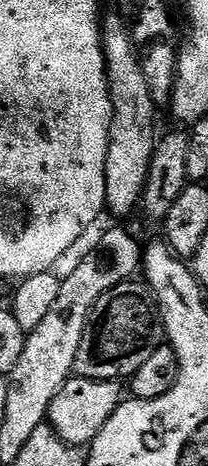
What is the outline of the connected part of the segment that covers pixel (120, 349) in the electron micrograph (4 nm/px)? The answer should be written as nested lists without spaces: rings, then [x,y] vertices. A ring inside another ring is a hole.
[[[144,281],[120,283],[115,289],[103,293],[90,313],[79,354],[75,356],[73,375],[79,379],[128,381],[165,342],[161,307],[149,284]]]

